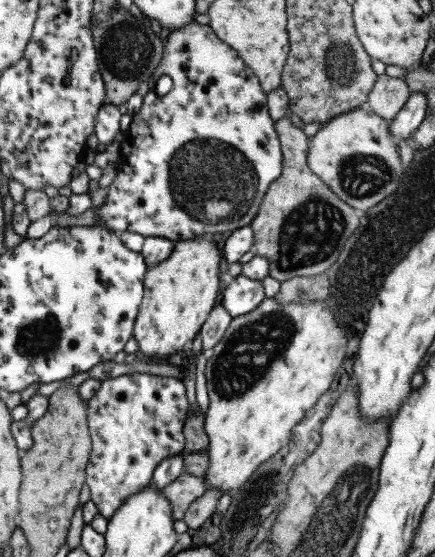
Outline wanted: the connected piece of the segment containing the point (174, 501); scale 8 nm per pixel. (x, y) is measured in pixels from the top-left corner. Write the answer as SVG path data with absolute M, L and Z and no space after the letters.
M186 471L160 492L172 504L172 513L175 520L183 519L186 510L194 501L201 498L207 490L201 477L190 475Z

